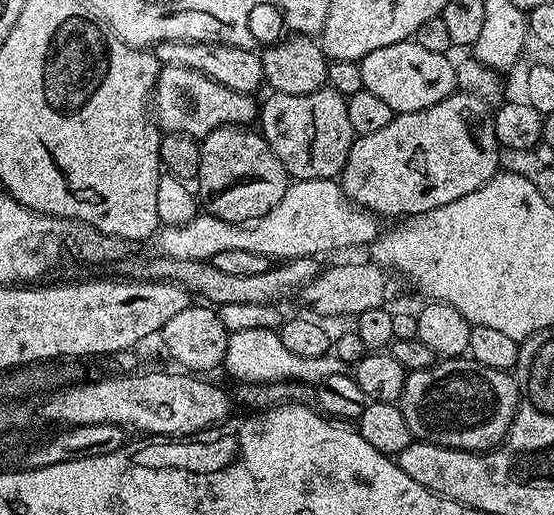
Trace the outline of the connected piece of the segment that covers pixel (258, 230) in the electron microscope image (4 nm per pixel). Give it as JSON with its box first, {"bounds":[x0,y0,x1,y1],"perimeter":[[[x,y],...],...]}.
{"bounds":[159,178,381,262],"perimeter":[[[319,178],[318,180],[293,181],[288,187],[286,196],[270,208],[262,216],[258,216],[249,222],[227,222],[218,220],[213,214],[203,212],[197,213],[194,220],[190,220],[181,226],[164,226],[159,231],[160,238],[159,253],[165,258],[177,258],[178,260],[202,260],[207,262],[218,252],[258,252],[270,260],[287,260],[290,258],[310,258],[328,254],[331,250],[344,250],[347,246],[364,246],[376,241],[381,233],[377,215],[371,210],[352,202],[344,195],[339,181],[330,178]]]}

